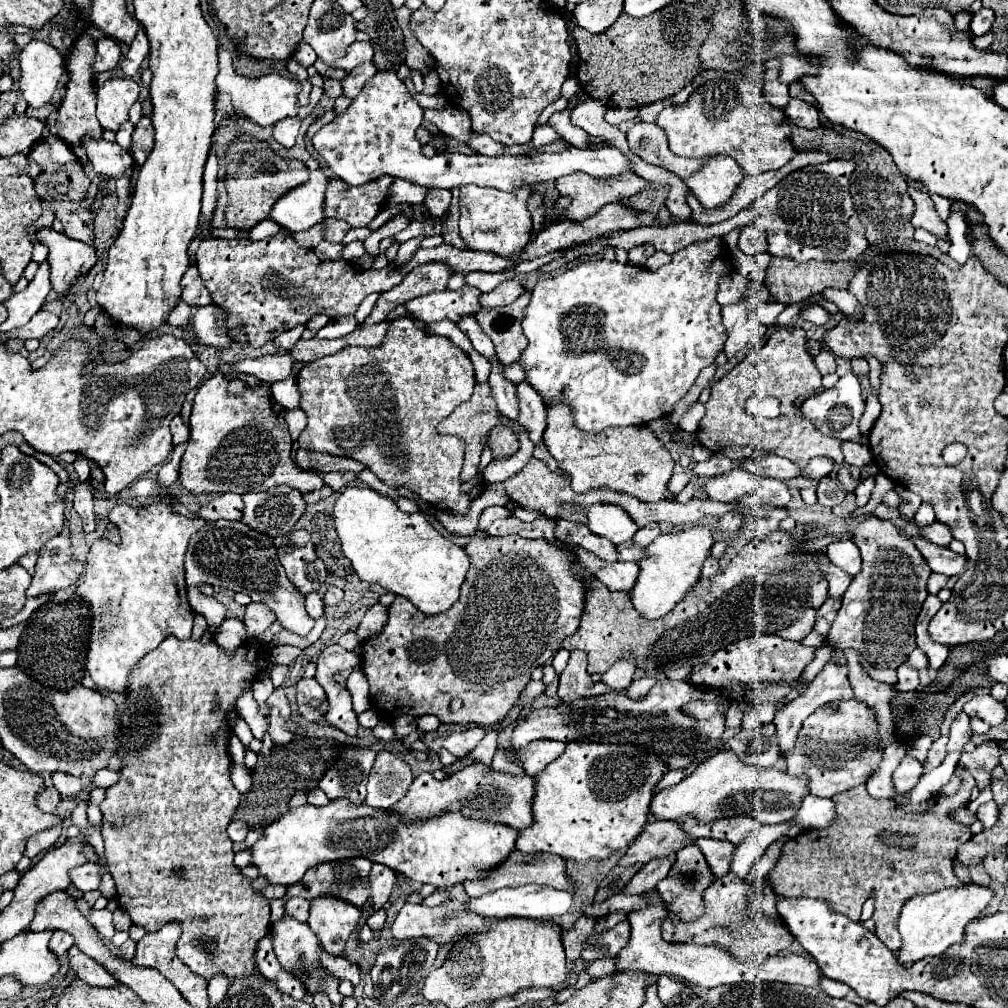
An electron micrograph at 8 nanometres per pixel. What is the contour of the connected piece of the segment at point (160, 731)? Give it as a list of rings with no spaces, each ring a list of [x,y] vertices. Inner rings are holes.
[[[169,637],[165,639],[155,651],[151,651],[149,655],[143,657],[143,661],[139,663],[139,667],[133,671],[131,675],[131,691],[127,693],[127,707],[123,709],[121,713],[121,731],[125,731],[125,725],[131,725],[133,721],[133,737],[125,743],[125,747],[121,747],[117,751],[117,755],[127,763],[123,769],[121,769],[121,781],[113,787],[107,789],[107,797],[105,801],[101,803],[101,811],[103,811],[103,841],[105,841],[105,855],[109,859],[109,871],[115,879],[115,885],[117,885],[117,901],[121,905],[123,911],[129,913],[133,925],[139,925],[143,927],[147,933],[153,933],[153,931],[159,931],[165,923],[171,923],[171,921],[177,921],[181,923],[181,937],[177,941],[177,947],[175,947],[175,953],[177,957],[197,975],[201,975],[203,979],[211,979],[215,975],[225,975],[229,979],[229,985],[235,981],[235,979],[243,979],[243,977],[261,977],[259,973],[259,967],[255,967],[255,947],[259,943],[259,939],[263,939],[267,933],[269,933],[269,901],[251,889],[251,881],[247,877],[243,877],[239,873],[239,869],[233,865],[233,841],[227,837],[227,825],[231,823],[231,815],[235,813],[237,805],[239,805],[239,799],[241,799],[241,793],[235,789],[235,785],[231,783],[231,777],[229,777],[229,765],[231,765],[231,757],[229,757],[229,751],[227,751],[227,739],[229,739],[229,723],[227,723],[227,715],[231,711],[237,711],[235,709],[235,699],[237,695],[243,691],[243,687],[247,683],[253,681],[253,677],[259,673],[259,667],[255,663],[247,663],[245,659],[245,653],[247,649],[241,647],[233,657],[225,655],[215,641],[209,641],[209,643],[203,643],[203,641],[181,641],[177,637]],[[215,697],[221,699],[221,709],[219,711],[213,711],[213,701]],[[111,823],[117,823],[119,827],[111,827]]]

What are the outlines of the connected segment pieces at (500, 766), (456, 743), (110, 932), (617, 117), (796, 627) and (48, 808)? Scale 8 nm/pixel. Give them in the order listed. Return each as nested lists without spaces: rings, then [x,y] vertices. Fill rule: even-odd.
[[[501,749],[495,753],[491,767],[493,767],[495,771],[507,771],[507,773],[511,773],[511,775],[523,775],[523,769],[519,769],[519,765],[513,763],[513,761],[507,757],[507,753],[501,751]]]
[[[471,727],[467,731],[459,731],[459,733],[453,733],[449,735],[445,741],[443,741],[443,747],[455,755],[455,757],[465,757],[467,753],[471,753],[471,749],[475,749],[479,745],[479,741],[485,737],[485,729],[481,727]]]
[[[107,908],[102,910],[92,910],[89,917],[90,922],[95,925],[95,929],[99,931],[101,939],[103,941],[111,941],[111,937],[115,935],[115,929],[113,929],[113,912]]]
[[[608,108],[605,119],[611,125],[619,126],[621,122],[637,117],[637,114],[638,109]]]
[[[773,531],[759,543],[747,543],[737,553],[737,557],[731,559],[725,571],[715,573],[711,579],[701,579],[675,605],[671,613],[655,621],[649,621],[635,611],[629,593],[613,593],[597,579],[591,579],[593,585],[587,589],[581,625],[571,637],[563,639],[563,649],[573,651],[583,647],[583,651],[589,655],[587,671],[591,675],[603,675],[621,657],[633,657],[637,669],[643,671],[663,669],[665,665],[677,661],[689,661],[689,665],[703,665],[707,663],[707,659],[711,659],[715,651],[755,633],[779,635],[789,641],[801,641],[815,625],[815,615],[827,597],[827,581],[823,579],[823,575],[819,575],[811,559],[807,559],[803,553],[795,553],[795,547],[797,545],[791,543],[791,535],[783,531]]]
[[[47,787],[47,789],[45,789],[41,795],[39,795],[37,803],[39,803],[39,808],[43,812],[53,813],[59,803],[59,799],[61,799],[59,791],[57,791],[55,787]]]

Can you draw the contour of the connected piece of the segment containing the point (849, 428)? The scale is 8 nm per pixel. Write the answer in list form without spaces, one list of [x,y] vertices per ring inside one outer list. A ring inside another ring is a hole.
[[[853,373],[839,377],[839,381],[831,389],[821,391],[819,395],[813,395],[813,397],[805,399],[803,405],[801,405],[801,411],[805,413],[807,419],[813,421],[813,425],[821,433],[831,435],[831,437],[839,437],[839,439],[847,439],[847,441],[853,439],[853,442],[857,442],[857,439],[861,436],[859,419],[865,411],[865,397],[863,397],[859,379]]]

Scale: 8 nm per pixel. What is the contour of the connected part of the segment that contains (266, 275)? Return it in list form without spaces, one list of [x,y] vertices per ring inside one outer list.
[[[211,225],[198,229],[201,239],[196,253],[196,266],[205,287],[211,291],[215,305],[229,311],[227,327],[243,327],[249,337],[249,345],[261,347],[273,341],[283,331],[293,329],[299,323],[307,323],[313,315],[325,313],[335,319],[337,315],[351,315],[359,303],[371,293],[383,293],[395,287],[409,271],[423,263],[441,261],[451,267],[451,273],[499,273],[511,269],[515,263],[499,259],[499,255],[487,255],[487,251],[461,251],[451,245],[439,245],[433,249],[417,249],[411,261],[403,267],[387,265],[381,271],[355,269],[343,259],[321,261],[311,249],[297,245],[291,235],[273,235],[263,241],[229,241],[211,237]]]

